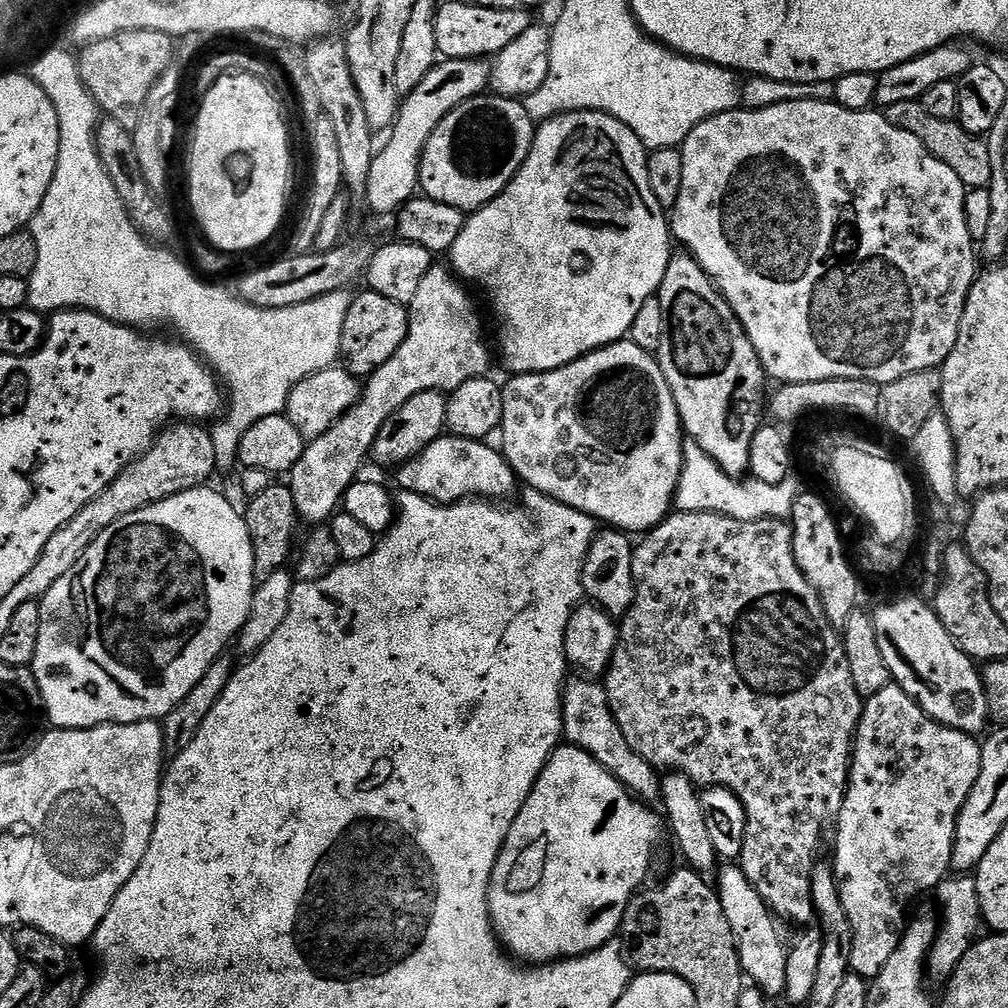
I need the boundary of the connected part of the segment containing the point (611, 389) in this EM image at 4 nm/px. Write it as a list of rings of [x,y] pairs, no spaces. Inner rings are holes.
[[[625,338],[623,340],[617,340],[614,344],[607,344],[604,348],[596,348],[593,352],[587,352],[586,355],[580,356],[574,362],[568,363],[564,367],[560,367],[554,371],[544,372],[531,372],[530,375],[517,376],[513,375],[508,384],[503,385],[503,422],[500,427],[500,435],[502,434],[502,445],[500,450],[504,453],[504,459],[511,465],[513,472],[524,483],[528,484],[528,488],[535,492],[540,492],[544,496],[550,497],[552,500],[560,501],[568,508],[573,508],[579,512],[584,512],[588,516],[591,516],[593,520],[599,522],[604,526],[611,526],[613,529],[619,530],[625,534],[633,534],[632,532],[640,532],[639,534],[647,534],[656,528],[658,525],[664,523],[668,519],[670,513],[674,508],[674,497],[676,495],[676,487],[680,485],[680,475],[684,469],[684,445],[686,443],[686,433],[684,426],[680,422],[680,415],[678,414],[678,406],[674,402],[674,394],[670,390],[670,386],[666,382],[666,378],[662,374],[660,369],[660,361],[653,353],[644,352],[637,344],[632,343],[631,339]]]

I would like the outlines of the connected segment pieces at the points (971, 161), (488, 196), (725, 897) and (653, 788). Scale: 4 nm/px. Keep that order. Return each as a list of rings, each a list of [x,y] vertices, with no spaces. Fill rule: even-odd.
[[[920,100],[898,102],[895,106],[883,109],[883,114],[891,124],[898,126],[898,130],[914,134],[914,138],[918,138],[918,142],[922,142],[922,146],[926,146],[926,150],[934,154],[934,158],[946,162],[946,166],[950,166],[950,170],[954,170],[954,174],[962,178],[965,189],[987,188],[992,177],[987,139],[971,136],[956,120],[943,120],[926,114]]]
[[[481,94],[473,100],[459,104],[434,130],[426,146],[424,157],[420,160],[419,191],[429,200],[437,200],[446,206],[459,208],[465,214],[471,214],[477,208],[485,208],[504,187],[518,174],[532,149],[534,122],[526,114],[526,106],[519,99],[497,94]]]
[[[725,863],[719,869],[716,878],[717,880],[714,880],[716,896],[722,902],[722,910],[726,910],[726,922],[730,922],[732,933],[736,936],[736,949],[745,977],[760,988],[766,997],[783,997],[788,948],[780,937],[779,930],[776,929],[777,917],[768,907],[768,903],[758,894],[758,890],[754,890],[750,878],[746,878],[739,863]]]
[[[592,678],[569,679],[564,685],[563,693],[560,697],[560,713],[564,723],[563,739],[576,748],[586,750],[590,758],[594,758],[622,786],[628,789],[633,796],[644,802],[654,802],[660,800],[660,781],[657,769],[653,768],[646,758],[642,758],[626,742],[626,734],[618,726],[614,714],[610,710],[608,695],[603,683]]]

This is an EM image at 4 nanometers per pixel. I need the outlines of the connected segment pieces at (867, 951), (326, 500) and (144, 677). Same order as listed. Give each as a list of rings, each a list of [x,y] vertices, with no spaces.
[[[895,682],[864,700],[858,722],[856,742],[852,745],[852,769],[842,810],[834,825],[836,831],[836,881],[850,918],[852,949],[850,966],[857,976],[871,982],[890,962],[890,954],[900,941],[906,923],[904,907],[915,896],[939,889],[952,868],[956,823],[962,806],[974,790],[980,773],[982,744],[975,735],[939,724],[922,711],[919,704]]]
[[[434,266],[418,286],[414,302],[407,305],[408,333],[406,342],[375,374],[367,377],[360,401],[322,438],[305,447],[298,466],[290,473],[296,515],[308,526],[331,521],[341,507],[344,495],[361,474],[364,459],[369,459],[378,430],[414,394],[442,392],[451,394],[462,382],[488,376],[492,356],[484,341],[484,324],[476,313],[476,304],[469,289],[458,279],[451,267]]]
[[[212,486],[195,488],[194,490],[186,490],[182,494],[174,494],[170,498],[166,498],[162,502],[154,502],[150,506],[146,506],[142,510],[138,510],[134,514],[126,514],[126,518],[118,518],[118,522],[114,522],[114,526],[106,526],[106,530],[102,530],[102,534],[98,534],[98,538],[90,546],[90,550],[86,550],[86,554],[78,562],[78,566],[74,566],[74,570],[70,574],[62,574],[62,578],[58,578],[58,582],[54,582],[54,586],[50,586],[50,590],[39,601],[40,613],[42,614],[42,626],[38,630],[38,650],[34,662],[30,666],[36,674],[36,681],[40,687],[40,693],[44,699],[44,715],[47,723],[53,729],[57,728],[96,728],[100,724],[133,724],[134,722],[142,722],[143,720],[163,721],[164,717],[170,714],[170,710],[174,710],[174,706],[178,706],[178,702],[182,702],[182,698],[186,698],[186,694],[190,694],[190,690],[194,690],[194,686],[198,686],[198,681],[202,679],[202,674],[206,674],[206,670],[210,670],[210,666],[217,658],[225,655],[228,643],[237,639],[240,627],[246,622],[246,618],[250,614],[250,606],[252,605],[252,593],[256,591],[258,581],[256,571],[254,570],[254,550],[252,549],[252,535],[245,522],[241,509],[236,509],[226,497],[220,492],[215,492]]]

